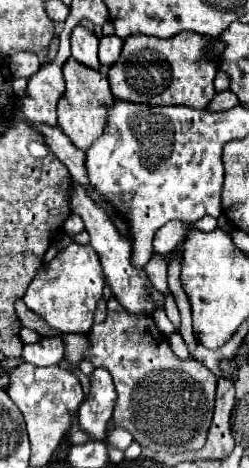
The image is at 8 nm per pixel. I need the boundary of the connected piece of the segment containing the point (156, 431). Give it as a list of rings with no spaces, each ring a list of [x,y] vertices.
[[[113,296],[107,302],[107,318],[101,324],[93,324],[93,328],[87,332],[89,348],[85,352],[85,360],[89,360],[93,366],[107,368],[113,376],[117,400],[113,408],[113,422],[125,430],[129,430],[143,448],[151,452],[185,452],[185,450],[199,450],[205,444],[207,430],[213,416],[213,402],[215,402],[215,384],[217,376],[209,372],[201,362],[197,360],[179,360],[169,344],[167,338],[159,332],[159,328],[153,324],[149,316],[133,316],[113,300]]]

